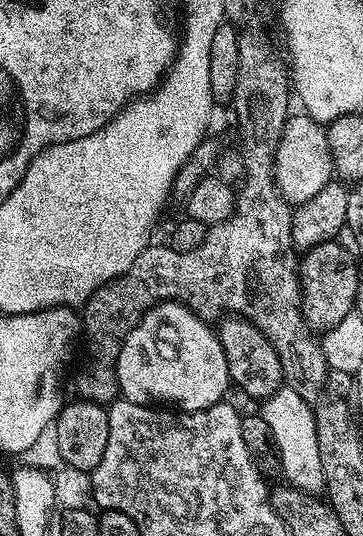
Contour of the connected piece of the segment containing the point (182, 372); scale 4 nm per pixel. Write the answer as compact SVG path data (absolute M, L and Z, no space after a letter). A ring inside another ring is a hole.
M168 303L157 304L148 314L131 330L131 334L127 334L127 338L123 342L123 346L119 350L119 358L117 359L117 386L120 395L126 400L134 400L137 404L150 404L153 406L172 406L174 409L183 412L198 412L199 410L207 410L211 406L222 403L226 399L225 391L231 388L229 379L229 371L227 370L227 358L223 354L223 346L221 345L220 335L216 331L213 332L206 321L200 320L194 312L187 306L182 304Z

